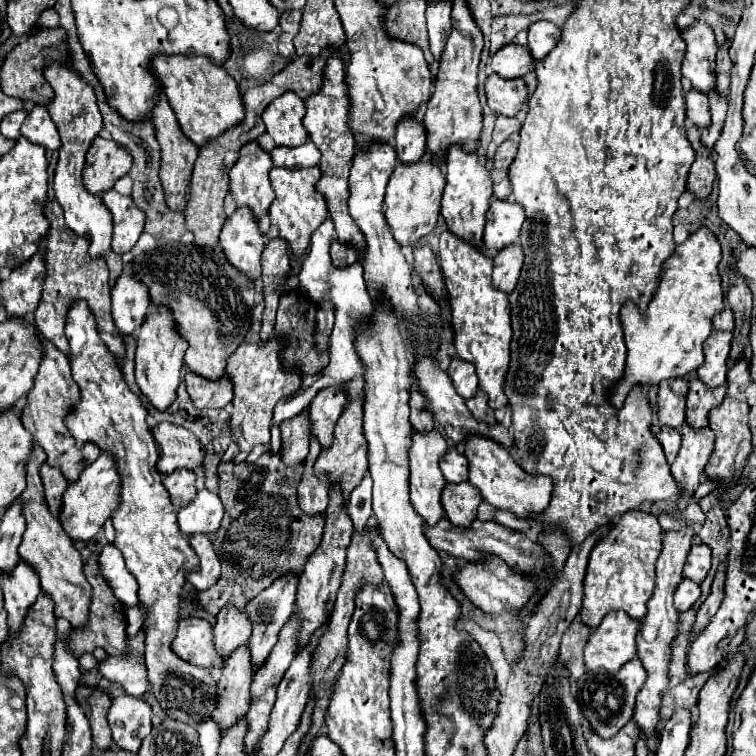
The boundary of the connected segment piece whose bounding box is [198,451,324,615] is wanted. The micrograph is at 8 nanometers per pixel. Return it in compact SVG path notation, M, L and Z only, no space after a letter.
M266 451L256 463L220 463L220 491L224 519L220 529L210 535L216 555L222 561L222 577L208 591L198 593L200 605L216 615L224 605L244 607L250 597L288 571L302 573L306 559L316 551L324 531L324 517L300 513L296 503L296 485L304 471L302 465L284 465L280 451Z

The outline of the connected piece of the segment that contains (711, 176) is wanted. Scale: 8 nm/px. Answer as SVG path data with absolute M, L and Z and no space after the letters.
M688 127L688 141L690 141L690 145L696 151L696 161L690 167L686 189L696 199L706 199L712 193L712 183L716 179L712 151L706 149L706 147L702 147L702 143L700 143L700 131L696 127Z

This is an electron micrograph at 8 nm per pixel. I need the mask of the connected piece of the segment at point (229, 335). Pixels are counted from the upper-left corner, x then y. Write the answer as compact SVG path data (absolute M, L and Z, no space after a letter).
M162 245L144 255L134 255L132 263L136 277L150 289L150 299L174 311L178 331L190 343L186 351L188 367L210 381L224 377L228 355L242 343L252 323L254 281L228 263L220 245Z

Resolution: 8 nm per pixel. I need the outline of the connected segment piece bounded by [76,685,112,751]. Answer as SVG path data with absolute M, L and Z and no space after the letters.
M82 685L76 691L76 701L86 711L96 747L100 751L108 751L112 747L112 735L108 729L108 705L112 705L112 699L104 691Z

